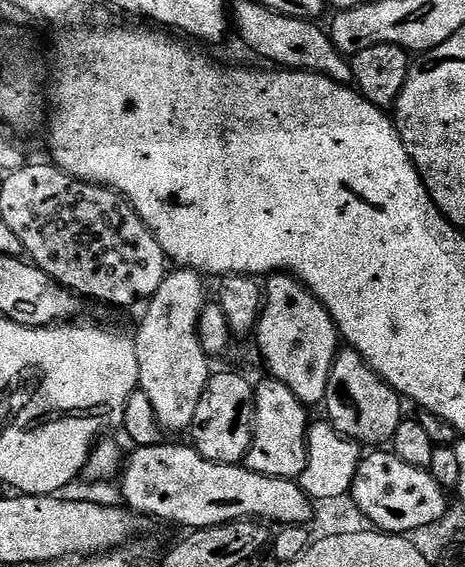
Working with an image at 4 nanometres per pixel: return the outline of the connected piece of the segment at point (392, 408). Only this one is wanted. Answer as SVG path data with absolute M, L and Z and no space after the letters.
M346 347L344 350L338 351L337 361L331 366L331 374L327 378L327 394L323 401L324 415L327 417L333 429L340 436L347 440L355 440L362 446L385 446L392 441L395 430L399 430L403 419L401 413L402 397L383 378L379 378L379 374L375 374L367 366L367 362L356 350Z

